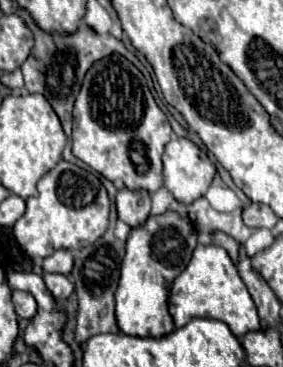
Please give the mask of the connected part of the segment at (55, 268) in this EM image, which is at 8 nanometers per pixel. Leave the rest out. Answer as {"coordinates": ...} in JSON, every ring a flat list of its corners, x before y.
{"coordinates":[[56,250,52,256,44,258,44,272,56,272,56,274,70,274,72,270,72,254,68,250]]}

